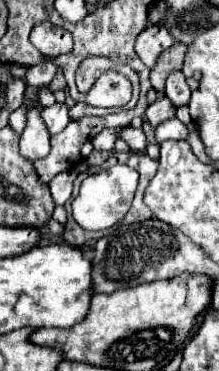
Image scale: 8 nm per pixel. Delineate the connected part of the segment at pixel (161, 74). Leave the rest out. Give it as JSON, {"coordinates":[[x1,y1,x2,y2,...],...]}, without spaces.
{"coordinates":[[174,44,172,48,166,50,166,54,160,54,158,64,154,66,154,70,150,72,150,82,154,86,154,90,164,92,164,80,168,78,170,72,180,70,182,62,184,62,184,54,186,54,186,44]]}

